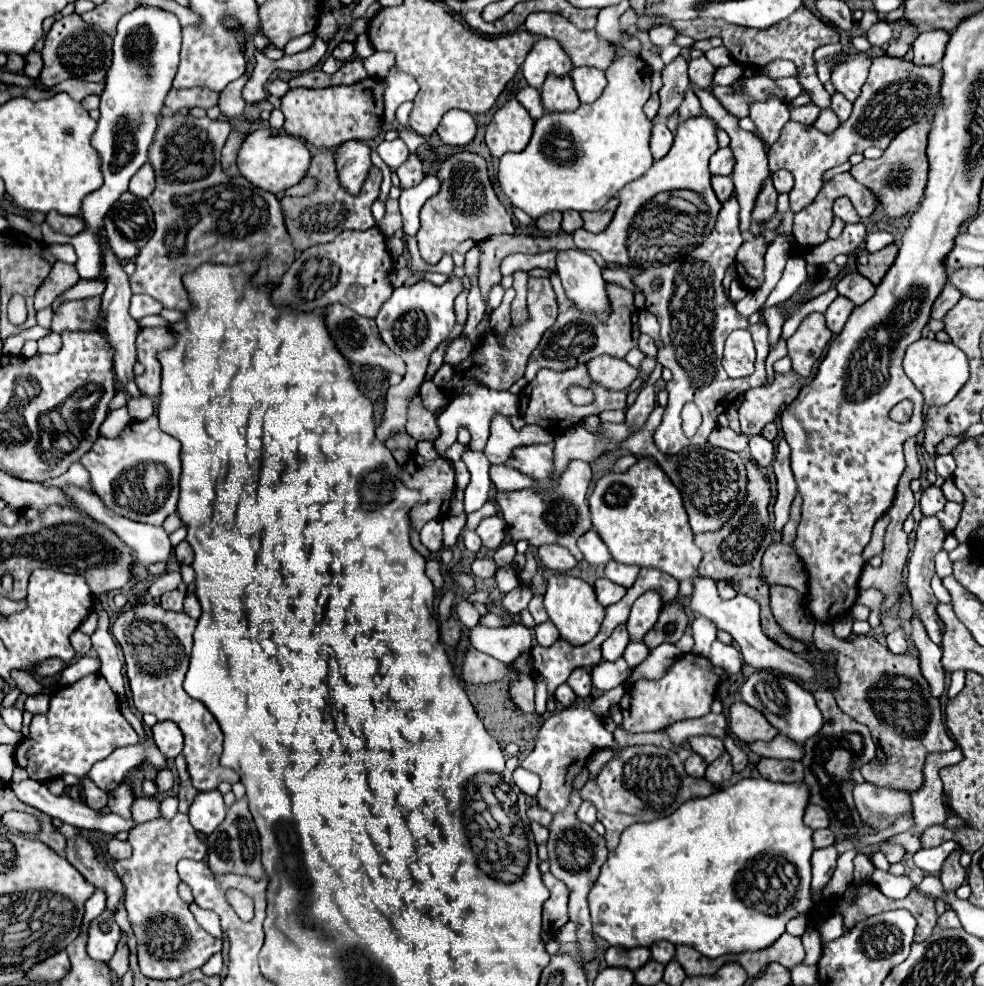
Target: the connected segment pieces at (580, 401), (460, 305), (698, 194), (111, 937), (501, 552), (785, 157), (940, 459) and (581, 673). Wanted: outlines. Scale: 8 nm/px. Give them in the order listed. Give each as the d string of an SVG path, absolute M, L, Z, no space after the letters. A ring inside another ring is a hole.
M580 386L568 388L568 398L570 398L570 402L574 402L578 406L584 406L584 404L592 404L594 402L592 390L586 390L586 388L580 388Z
M464 290L462 294L458 294L456 302L454 302L454 312L456 312L456 324L452 328L450 334L462 334L462 328L466 324L466 316L468 316L468 310L466 310L466 296L468 296L468 290Z
M700 114L700 116L692 116L684 122L680 122L670 154L666 154L662 160L656 160L652 164L650 172L646 172L642 178L626 184L618 192L620 206L618 206L610 226L600 234L588 234L586 230L580 228L576 232L576 246L580 250L596 250L606 260L606 264L634 266L640 270L646 270L648 266L654 266L654 264L666 264L670 260L678 260L682 254L694 250L712 232L716 216L722 208L722 202L716 200L716 194L712 190L712 184L710 184L712 174L708 168L708 160L716 150L718 150L716 124L708 116Z
M108 908L92 920L90 934L88 934L88 956L100 962L108 962L114 952L116 944L120 940L120 928L114 920L114 912Z
M510 542L500 548L498 548L492 556L493 561L498 567L511 564L516 555L515 543Z
M878 56L872 60L872 68L862 88L862 96L854 100L854 110L850 118L842 122L834 132L824 134L818 132L814 126L788 122L782 128L780 138L772 144L768 162L770 170L786 168L794 176L794 188L790 190L790 210L796 214L812 204L824 184L824 174L830 168L846 162L852 154L864 152L870 146L878 146L880 150L884 150L900 130L920 122L924 114L938 104L940 80L942 74L936 66L918 68L912 62Z
M946 454L946 456L936 456L936 474L940 474L942 478L952 478L954 474L954 468L956 468L956 462L952 458L952 454Z
M576 668L570 678L568 678L568 686L576 692L576 696L580 698L588 698L590 690L592 690L592 678L590 672L586 668Z

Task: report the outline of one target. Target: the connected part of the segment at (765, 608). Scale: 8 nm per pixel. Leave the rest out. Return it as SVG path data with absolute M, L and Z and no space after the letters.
M746 458L744 464L746 464L748 486L746 486L746 496L740 502L740 506L736 508L736 512L730 516L730 520L720 530L696 534L696 546L704 552L698 572L702 578L712 578L712 580L738 578L740 586L742 586L740 592L758 600L758 604L762 608L762 628L766 628L766 634L772 640L776 640L778 644L782 644L784 648L790 648L792 652L804 652L806 644L802 640L796 640L796 638L788 636L786 632L782 632L782 628L778 626L778 622L774 620L774 616L770 612L770 586L760 578L760 574L762 574L760 564L762 564L762 554L770 546L772 536L774 536L774 528L772 528L770 516L768 516L768 504L770 504L772 490L770 490L768 478L762 474L762 470L758 468L758 464L754 460Z

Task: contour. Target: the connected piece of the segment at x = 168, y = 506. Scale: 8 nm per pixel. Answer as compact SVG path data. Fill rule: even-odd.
M152 414L144 422L130 422L118 438L104 438L100 436L92 450L88 450L82 458L80 464L88 470L90 474L90 486L94 494L102 498L102 502L114 510L120 516L126 516L136 522L152 524L152 526L162 526L164 520L176 512L176 502L178 502L178 480L180 480L180 444L172 436L160 430L158 426L158 416ZM142 464L160 464L168 470L172 478L172 488L164 504L156 504L150 500L146 490L140 484L140 468Z

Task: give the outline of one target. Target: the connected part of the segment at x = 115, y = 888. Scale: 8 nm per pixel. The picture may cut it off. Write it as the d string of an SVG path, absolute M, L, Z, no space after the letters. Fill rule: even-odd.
M82 834L68 838L64 856L74 868L78 868L78 872L82 872L82 876L86 876L86 880L90 880L90 884L106 890L108 908L116 912L116 906L124 892L124 886L122 886L120 878L116 876L116 872L106 862L96 858L94 846L88 842L88 838L84 838Z

